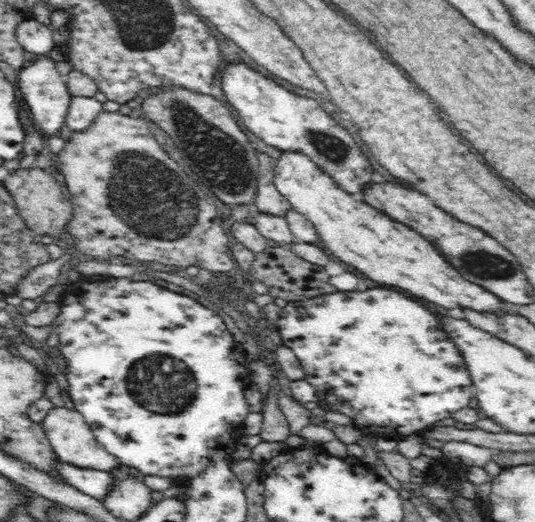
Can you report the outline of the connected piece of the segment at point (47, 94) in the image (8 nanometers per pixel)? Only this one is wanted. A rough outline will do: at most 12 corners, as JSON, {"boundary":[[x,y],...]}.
{"boundary":[[48,54],[18,70],[18,92],[46,136],[72,94]]}

